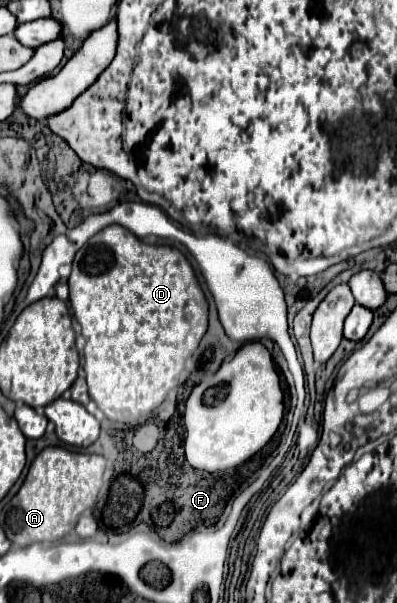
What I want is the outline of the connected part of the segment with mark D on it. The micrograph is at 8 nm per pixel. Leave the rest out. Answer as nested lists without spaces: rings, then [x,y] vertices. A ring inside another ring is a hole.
[[[121,225],[105,227],[103,231],[99,231],[95,237],[91,237],[77,251],[77,255],[73,259],[73,271],[71,271],[71,277],[69,277],[69,301],[71,301],[71,307],[73,307],[75,319],[81,323],[81,335],[85,337],[85,349],[83,349],[85,365],[83,365],[83,369],[85,369],[85,375],[87,375],[89,397],[97,403],[97,407],[105,413],[107,419],[117,421],[117,423],[133,423],[133,421],[141,419],[143,415],[151,413],[153,409],[157,409],[163,403],[167,391],[171,391],[177,385],[177,379],[183,373],[185,361],[193,355],[201,337],[207,331],[207,301],[205,301],[205,295],[203,295],[203,291],[201,291],[201,287],[195,279],[195,273],[193,273],[189,261],[177,249],[153,247],[153,245],[143,243],[139,237],[135,237],[129,229],[125,229]]]

